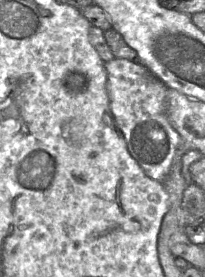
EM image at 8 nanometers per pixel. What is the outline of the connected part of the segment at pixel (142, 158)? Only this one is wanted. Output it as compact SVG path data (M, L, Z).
M114 58L105 62L106 90L115 126L122 132L127 149L150 178L164 184L180 145L180 135L166 115L168 87L140 62Z

